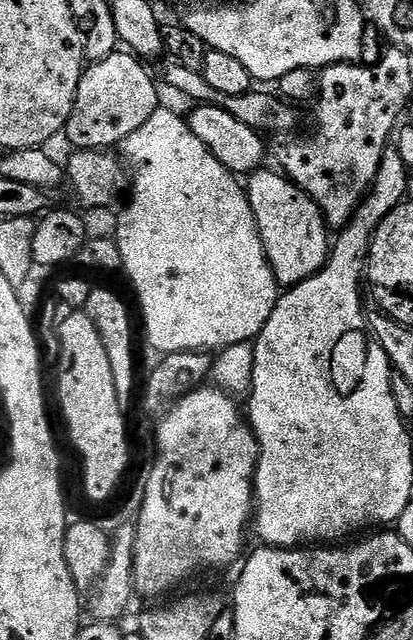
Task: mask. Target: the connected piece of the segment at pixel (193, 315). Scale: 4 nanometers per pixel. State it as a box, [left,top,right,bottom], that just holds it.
[116,105,280,356]

